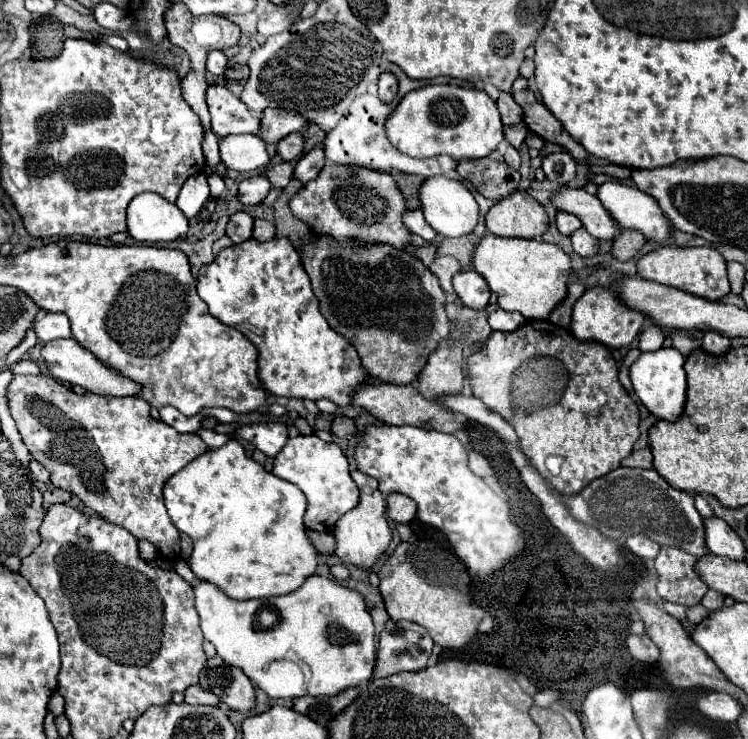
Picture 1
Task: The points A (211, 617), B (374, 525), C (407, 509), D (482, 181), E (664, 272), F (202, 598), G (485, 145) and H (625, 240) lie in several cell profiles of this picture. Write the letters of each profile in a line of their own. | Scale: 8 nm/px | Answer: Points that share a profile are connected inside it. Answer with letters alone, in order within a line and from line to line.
A F
B
C
D
E
G
H

